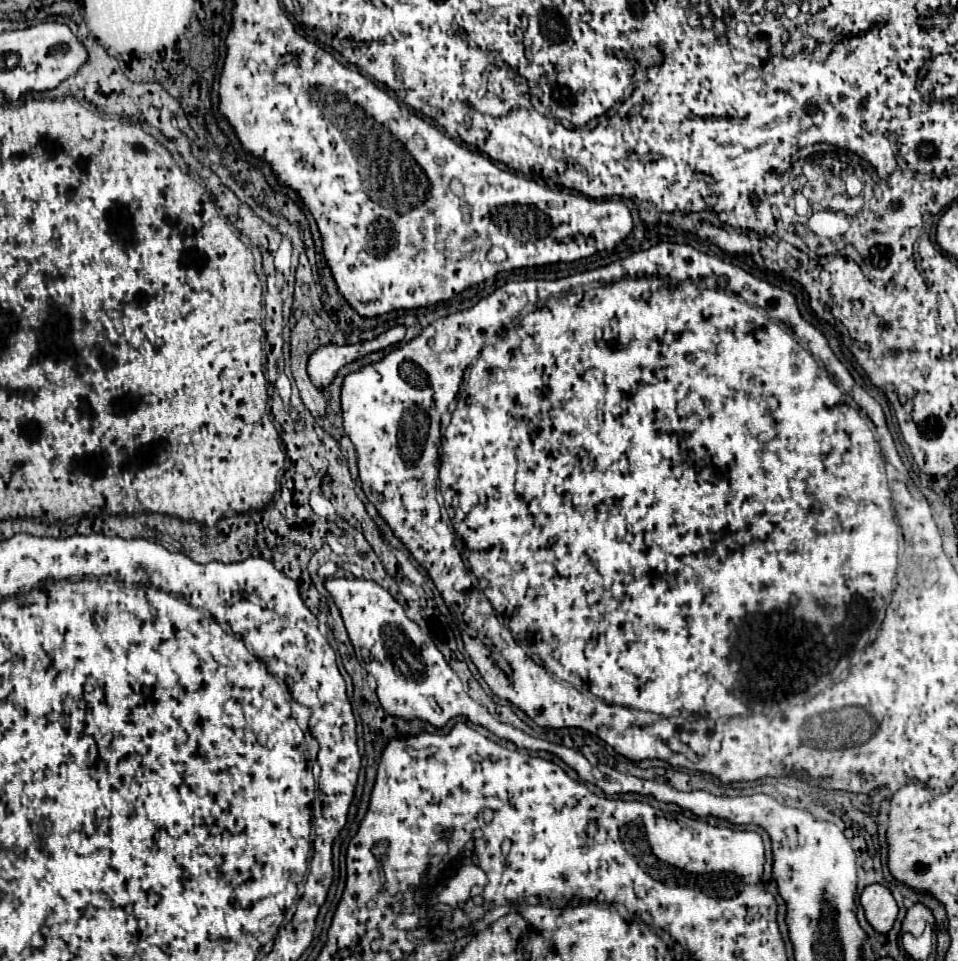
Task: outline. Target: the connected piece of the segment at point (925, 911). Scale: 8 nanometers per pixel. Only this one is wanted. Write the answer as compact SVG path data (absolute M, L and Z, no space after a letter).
M914 903L902 921L902 931L908 931L912 935L920 935L924 931L926 923L930 923L930 919L934 919L930 909L922 903Z

